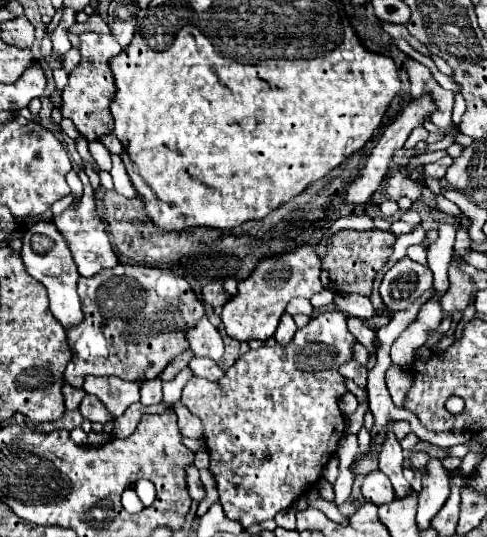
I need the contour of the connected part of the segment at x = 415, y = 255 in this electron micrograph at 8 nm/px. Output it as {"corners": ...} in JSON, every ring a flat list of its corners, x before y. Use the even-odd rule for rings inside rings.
{"corners":[[421,245,409,247,409,249,407,249,407,257,409,257,411,261,415,261,415,263,419,263,419,265,425,265,425,267,427,267,427,253,425,253,425,249,423,249]]}

